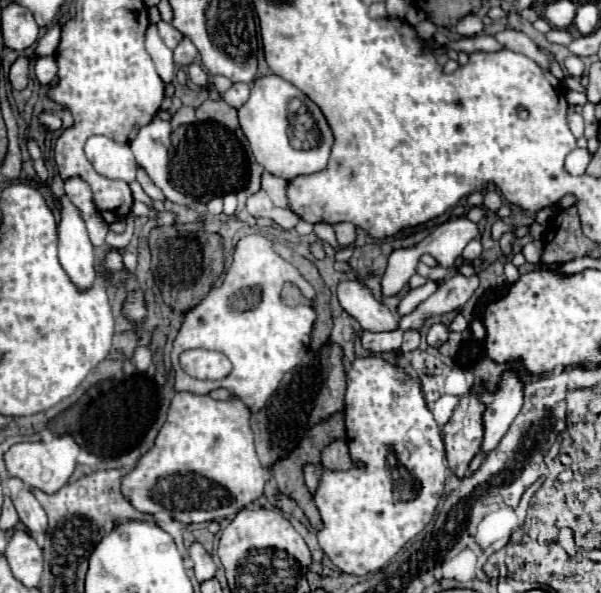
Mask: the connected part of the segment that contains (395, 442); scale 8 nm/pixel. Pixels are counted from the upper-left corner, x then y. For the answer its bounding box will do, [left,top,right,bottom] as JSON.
[314,356,446,576]

